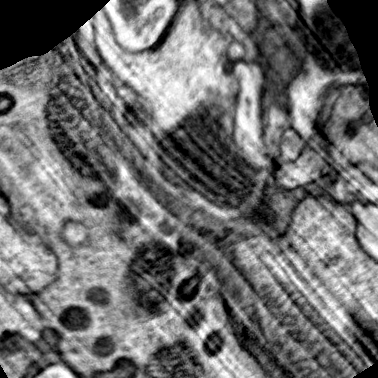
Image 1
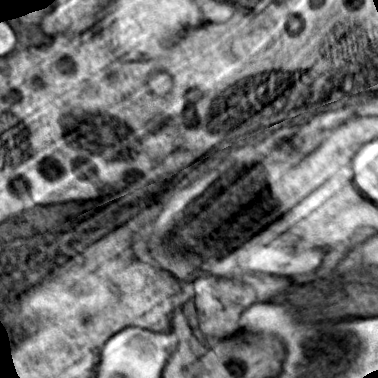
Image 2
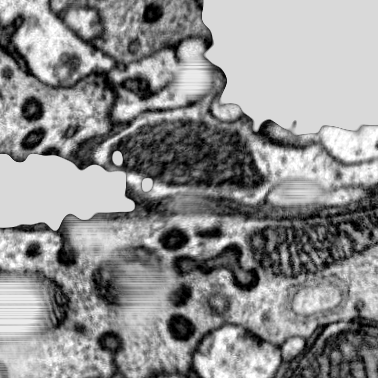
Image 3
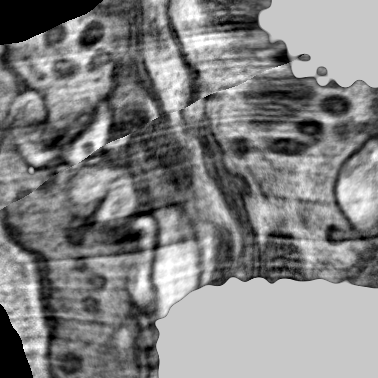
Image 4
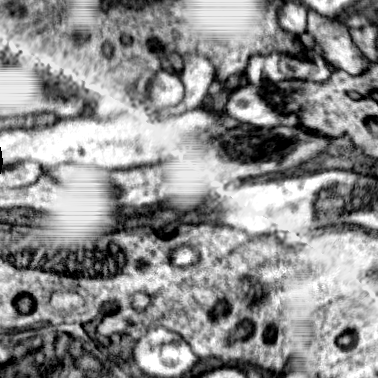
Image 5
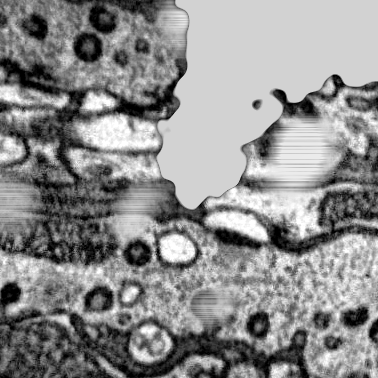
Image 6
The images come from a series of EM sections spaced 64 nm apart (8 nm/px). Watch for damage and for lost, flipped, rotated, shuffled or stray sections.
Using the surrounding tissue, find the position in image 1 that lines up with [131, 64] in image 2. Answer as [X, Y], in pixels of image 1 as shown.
[60, 258]

